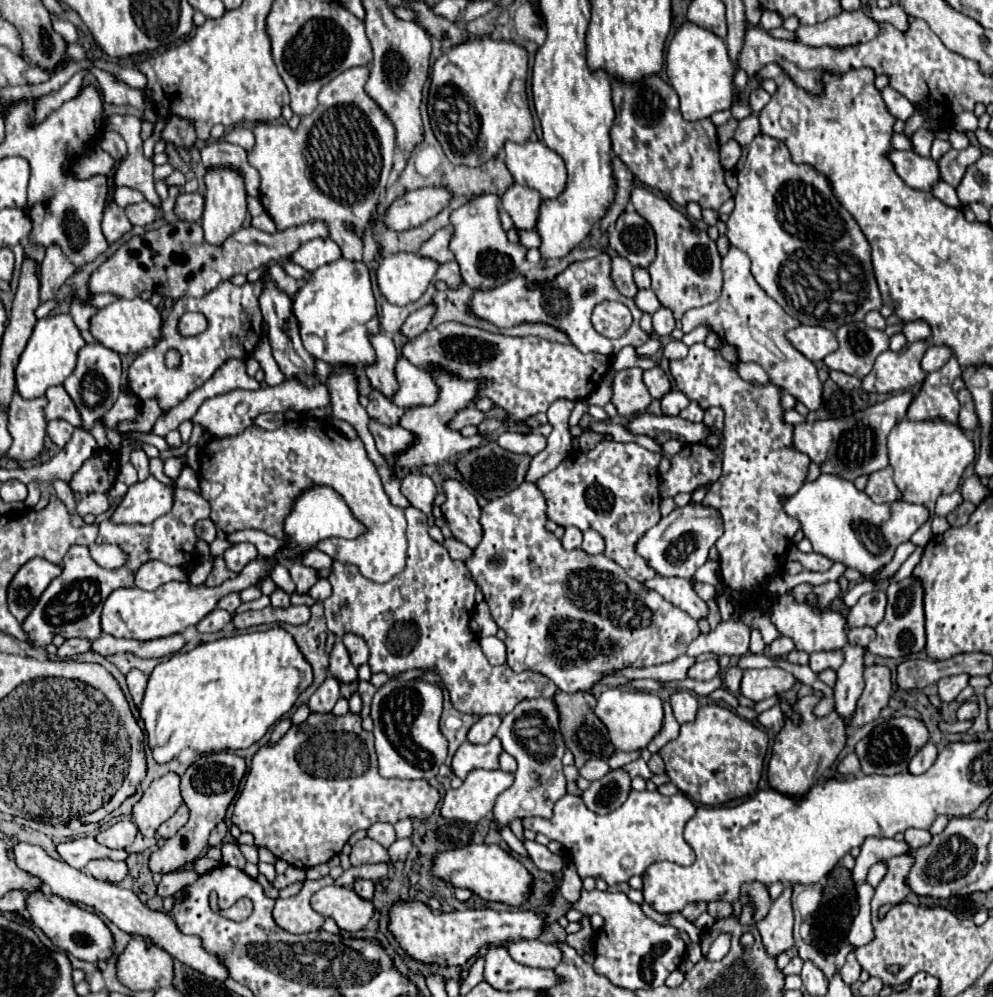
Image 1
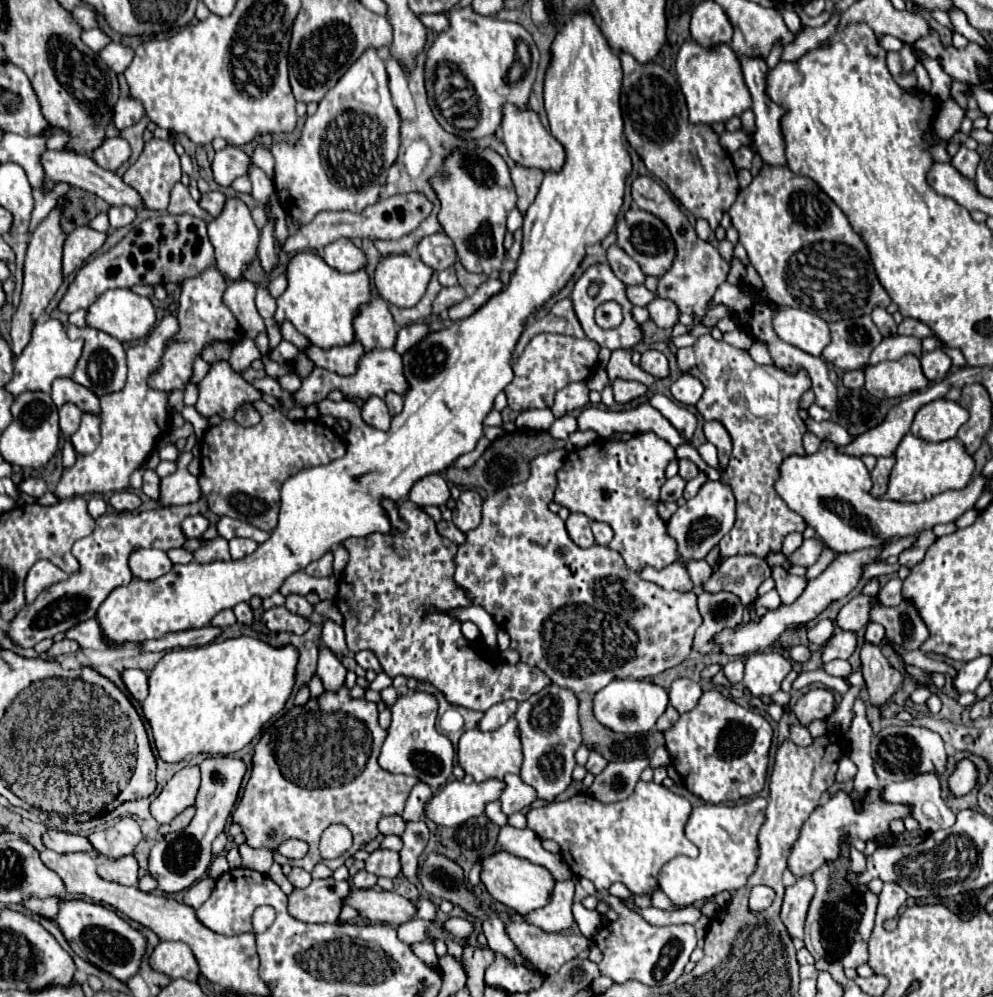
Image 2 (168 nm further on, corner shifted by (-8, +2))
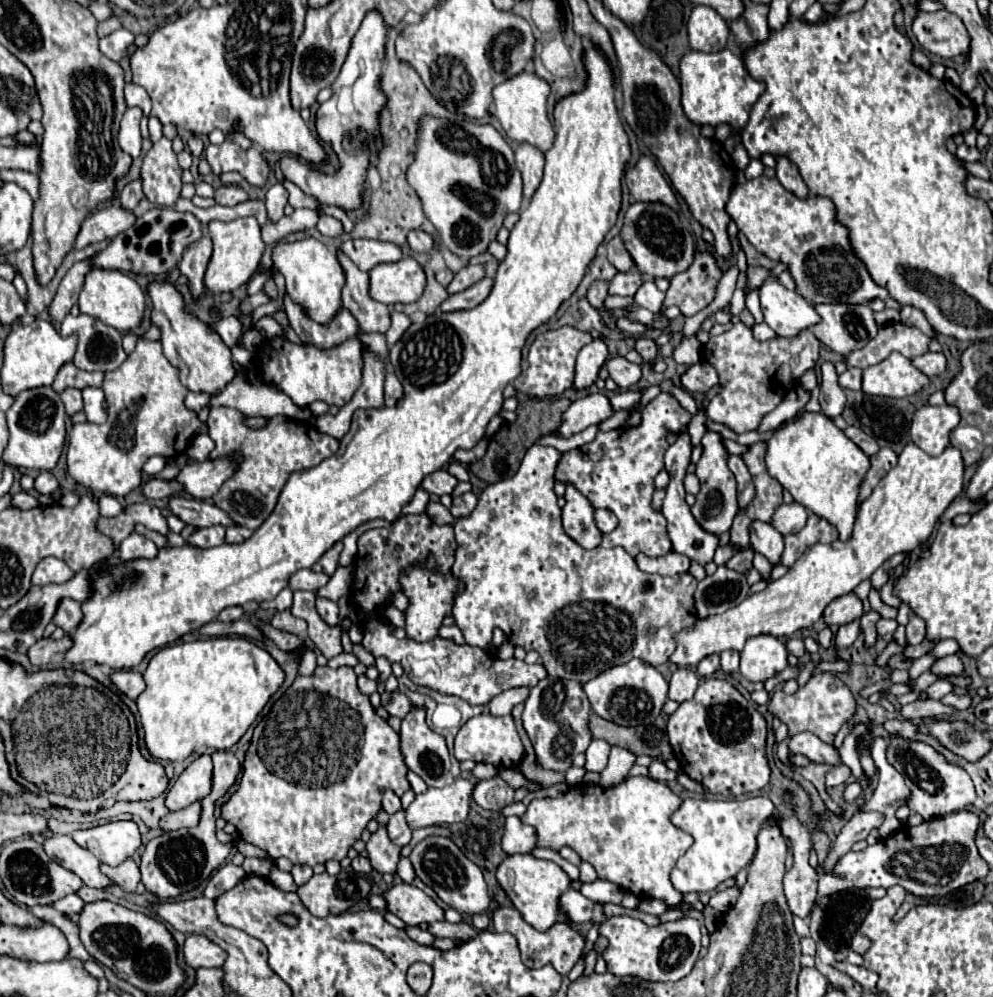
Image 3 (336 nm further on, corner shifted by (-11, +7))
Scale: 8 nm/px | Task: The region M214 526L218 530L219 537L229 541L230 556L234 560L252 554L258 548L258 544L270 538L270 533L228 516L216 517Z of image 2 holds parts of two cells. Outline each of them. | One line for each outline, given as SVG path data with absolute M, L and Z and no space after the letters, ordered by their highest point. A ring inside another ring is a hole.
M219 516L214 520L214 526L218 530L219 537L232 540L232 538L242 537L254 540L258 544L266 542L270 538L270 533L259 530L256 526L250 526L246 522L240 522L228 516Z
M236 537L229 541L229 552L231 559L247 557L258 548L258 543L249 538Z

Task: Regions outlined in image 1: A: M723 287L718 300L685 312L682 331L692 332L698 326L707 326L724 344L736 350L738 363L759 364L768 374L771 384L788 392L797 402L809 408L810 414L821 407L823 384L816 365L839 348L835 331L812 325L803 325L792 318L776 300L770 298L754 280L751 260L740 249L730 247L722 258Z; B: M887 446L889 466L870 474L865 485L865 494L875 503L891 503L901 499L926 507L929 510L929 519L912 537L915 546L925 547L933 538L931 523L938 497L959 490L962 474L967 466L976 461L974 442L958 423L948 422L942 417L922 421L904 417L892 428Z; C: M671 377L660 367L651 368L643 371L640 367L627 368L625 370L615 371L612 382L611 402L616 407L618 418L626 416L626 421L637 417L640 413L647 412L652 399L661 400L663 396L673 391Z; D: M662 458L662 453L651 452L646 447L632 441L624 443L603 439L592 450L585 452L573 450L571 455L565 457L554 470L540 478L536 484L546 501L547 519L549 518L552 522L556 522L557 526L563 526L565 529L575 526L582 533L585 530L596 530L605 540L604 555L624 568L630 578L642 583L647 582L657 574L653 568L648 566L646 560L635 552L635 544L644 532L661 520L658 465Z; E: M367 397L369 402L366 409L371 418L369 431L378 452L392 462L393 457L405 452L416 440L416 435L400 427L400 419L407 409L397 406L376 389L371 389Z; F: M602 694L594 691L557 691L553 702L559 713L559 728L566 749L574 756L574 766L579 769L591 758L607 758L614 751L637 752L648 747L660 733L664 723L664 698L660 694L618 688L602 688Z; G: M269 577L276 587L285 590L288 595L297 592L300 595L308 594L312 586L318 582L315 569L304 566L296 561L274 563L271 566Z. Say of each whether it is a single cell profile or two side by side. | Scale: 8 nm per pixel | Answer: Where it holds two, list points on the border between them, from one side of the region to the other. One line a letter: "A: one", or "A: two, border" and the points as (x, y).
A: two, border (800, 324), (791, 328), (785, 334), (785, 337), (815, 364)
B: two, border (889, 466), (892, 469), (893, 483), (900, 491), (901, 498)
C: two, border (643, 371), (643, 383), (653, 398)
D: one
E: two, border (370, 419), (375, 419), (385, 425), (399, 425)
F: two, border (596, 694), (594, 712), (604, 724), (608, 739), (615, 750)
G: two, border (287, 564), (286, 566), (295, 591)

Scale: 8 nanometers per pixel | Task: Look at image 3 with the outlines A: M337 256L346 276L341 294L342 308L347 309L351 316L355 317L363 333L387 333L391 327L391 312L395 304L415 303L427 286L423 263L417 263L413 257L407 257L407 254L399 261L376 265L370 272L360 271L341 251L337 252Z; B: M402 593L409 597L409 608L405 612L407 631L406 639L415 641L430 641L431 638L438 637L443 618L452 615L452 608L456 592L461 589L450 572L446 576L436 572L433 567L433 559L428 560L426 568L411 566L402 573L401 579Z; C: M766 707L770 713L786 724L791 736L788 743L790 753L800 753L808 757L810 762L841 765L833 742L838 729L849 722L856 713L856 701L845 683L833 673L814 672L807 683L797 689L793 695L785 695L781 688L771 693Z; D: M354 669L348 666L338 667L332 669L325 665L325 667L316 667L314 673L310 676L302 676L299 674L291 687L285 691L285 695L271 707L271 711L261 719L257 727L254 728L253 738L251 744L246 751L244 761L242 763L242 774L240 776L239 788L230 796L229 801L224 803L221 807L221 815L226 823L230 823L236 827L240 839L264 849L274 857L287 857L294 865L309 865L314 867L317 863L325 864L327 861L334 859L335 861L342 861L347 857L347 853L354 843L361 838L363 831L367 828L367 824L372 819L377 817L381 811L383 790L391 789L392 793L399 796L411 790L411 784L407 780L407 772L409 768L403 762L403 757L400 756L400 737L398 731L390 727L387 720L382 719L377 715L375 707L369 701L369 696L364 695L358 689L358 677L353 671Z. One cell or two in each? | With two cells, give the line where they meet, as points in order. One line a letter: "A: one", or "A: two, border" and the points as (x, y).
A: two, border (369, 272), (368, 293), (376, 300), (392, 307)
B: one
C: two, border (791, 736), (802, 730), (807, 730), (832, 744)
D: one

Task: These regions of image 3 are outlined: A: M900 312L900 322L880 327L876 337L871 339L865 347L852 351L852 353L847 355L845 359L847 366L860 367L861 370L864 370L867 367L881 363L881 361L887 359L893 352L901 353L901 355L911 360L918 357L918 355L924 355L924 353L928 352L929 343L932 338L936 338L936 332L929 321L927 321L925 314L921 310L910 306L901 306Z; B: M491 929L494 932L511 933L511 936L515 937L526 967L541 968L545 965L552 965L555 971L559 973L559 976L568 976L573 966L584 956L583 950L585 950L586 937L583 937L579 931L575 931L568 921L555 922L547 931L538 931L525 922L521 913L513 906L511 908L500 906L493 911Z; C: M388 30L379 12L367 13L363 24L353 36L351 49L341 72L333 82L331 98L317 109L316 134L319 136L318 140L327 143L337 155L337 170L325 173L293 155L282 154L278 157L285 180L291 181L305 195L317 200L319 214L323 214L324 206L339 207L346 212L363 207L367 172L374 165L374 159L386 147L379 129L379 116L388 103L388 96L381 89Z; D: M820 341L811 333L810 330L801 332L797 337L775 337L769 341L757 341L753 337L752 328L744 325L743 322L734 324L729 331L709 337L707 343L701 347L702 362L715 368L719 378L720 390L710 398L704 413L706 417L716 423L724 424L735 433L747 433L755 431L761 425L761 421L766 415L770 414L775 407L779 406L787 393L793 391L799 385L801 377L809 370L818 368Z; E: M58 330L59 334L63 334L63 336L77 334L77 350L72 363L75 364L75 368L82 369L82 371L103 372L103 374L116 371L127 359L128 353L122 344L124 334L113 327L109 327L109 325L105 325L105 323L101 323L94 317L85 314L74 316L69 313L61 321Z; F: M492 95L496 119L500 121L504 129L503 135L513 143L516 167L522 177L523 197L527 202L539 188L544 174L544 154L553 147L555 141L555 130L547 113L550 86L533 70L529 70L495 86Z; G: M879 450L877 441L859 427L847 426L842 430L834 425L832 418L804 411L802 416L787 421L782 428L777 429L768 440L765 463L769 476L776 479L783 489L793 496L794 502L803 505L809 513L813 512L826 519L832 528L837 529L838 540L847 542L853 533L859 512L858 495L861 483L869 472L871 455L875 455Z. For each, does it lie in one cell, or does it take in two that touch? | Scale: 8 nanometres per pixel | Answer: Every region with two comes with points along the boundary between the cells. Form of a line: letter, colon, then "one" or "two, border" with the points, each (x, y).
A: two, border (900, 322), (916, 326), (932, 337)
B: one
C: one
D: one
E: one
F: two, border (513, 144), (531, 144), (543, 154)
G: two, border (844, 430), (856, 444), (870, 457)

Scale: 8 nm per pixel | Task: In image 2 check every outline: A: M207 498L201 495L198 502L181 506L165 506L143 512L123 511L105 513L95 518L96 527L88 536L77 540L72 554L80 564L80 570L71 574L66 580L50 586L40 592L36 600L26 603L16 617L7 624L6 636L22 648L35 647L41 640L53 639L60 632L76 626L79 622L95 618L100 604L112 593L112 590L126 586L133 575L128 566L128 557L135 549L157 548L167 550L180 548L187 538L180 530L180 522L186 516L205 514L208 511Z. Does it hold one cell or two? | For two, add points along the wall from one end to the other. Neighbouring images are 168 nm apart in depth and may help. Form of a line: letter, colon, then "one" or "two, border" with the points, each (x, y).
A: one

